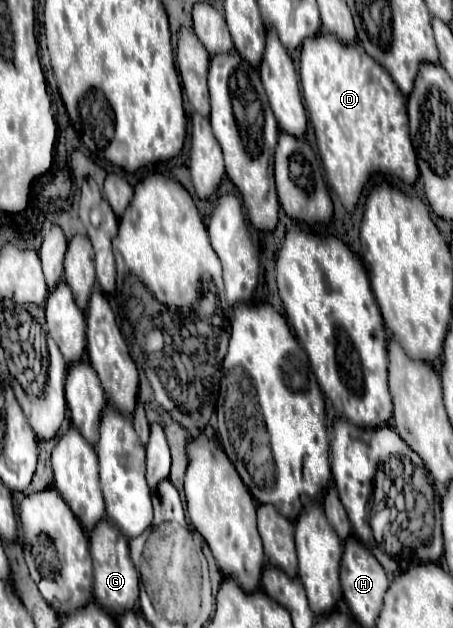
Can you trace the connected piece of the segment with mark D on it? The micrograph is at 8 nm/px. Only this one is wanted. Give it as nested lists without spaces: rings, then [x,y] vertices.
[[[327,33],[309,37],[307,41],[303,41],[303,47],[301,47],[299,75],[301,75],[301,91],[303,91],[305,107],[315,129],[317,149],[319,149],[319,157],[321,157],[327,181],[349,213],[353,213],[357,205],[357,197],[363,191],[363,177],[369,177],[371,173],[393,175],[409,185],[415,183],[419,169],[417,169],[415,151],[409,139],[405,97],[397,89],[389,73],[377,61],[373,61],[359,43],[341,45],[333,35],[327,35]]]

